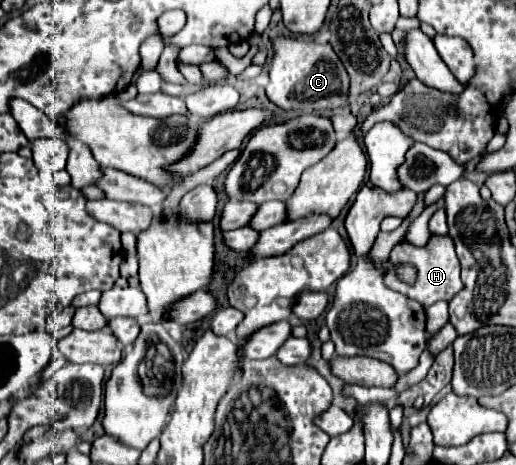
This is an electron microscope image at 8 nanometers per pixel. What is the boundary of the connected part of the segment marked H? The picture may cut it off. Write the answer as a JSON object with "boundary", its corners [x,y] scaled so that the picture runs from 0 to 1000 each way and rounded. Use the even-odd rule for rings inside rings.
{"boundary":[[[837,508],[829,516],[826,529],[818,533],[806,533],[806,529],[795,529],[787,520],[779,525],[767,525],[756,542],[756,559],[760,576],[752,576],[748,594],[744,594],[744,611],[806,649],[814,649],[822,662],[849,649],[849,645],[872,645],[891,619],[895,619],[895,602],[891,602],[891,563],[884,555],[884,542],[880,542],[880,520],[872,516],[872,508]],[[783,568],[798,568],[806,576],[806,602],[798,611],[791,606],[779,606],[767,589],[767,576],[771,572],[783,572]]]}

